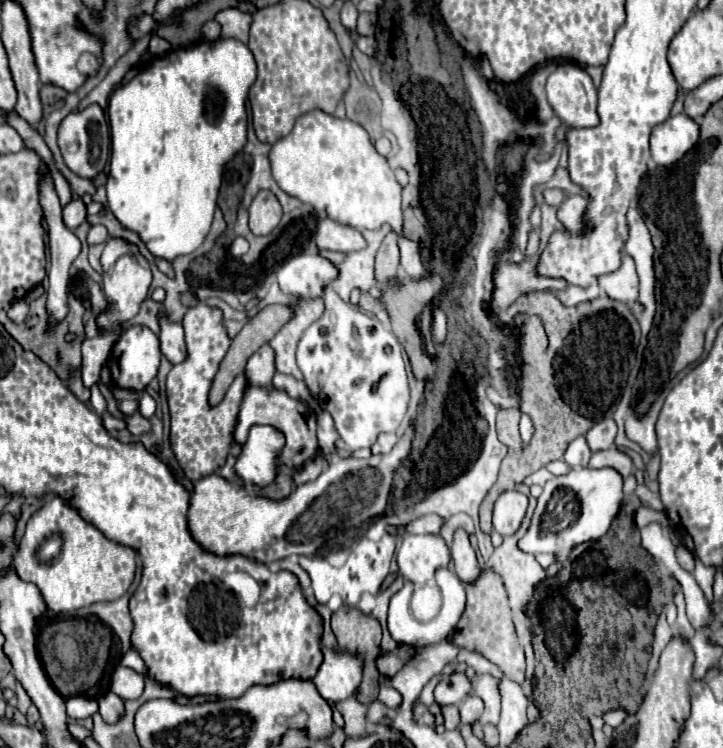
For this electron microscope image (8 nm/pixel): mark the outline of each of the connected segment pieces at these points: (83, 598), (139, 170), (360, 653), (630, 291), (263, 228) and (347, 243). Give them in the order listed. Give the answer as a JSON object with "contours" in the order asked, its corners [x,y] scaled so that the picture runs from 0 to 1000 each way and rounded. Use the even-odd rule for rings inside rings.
{"contours":[[[[77,660],[58,682],[41,690],[19,749],[19,762],[28,775],[55,786],[72,818],[100,818],[130,805],[155,805],[172,797],[188,767],[188,735],[149,722],[136,706],[116,698],[105,679]],[[72,714],[86,717],[83,741],[66,751],[55,751],[50,735]]],[[[304,51],[299,56],[277,56],[277,59],[268,59],[254,67],[238,67],[238,70],[216,78],[202,91],[196,91],[177,112],[158,120],[152,139],[149,139],[152,182],[155,182],[152,233],[149,233],[149,243],[147,243],[149,278],[155,281],[155,286],[160,286],[166,299],[172,299],[174,305],[180,305],[183,310],[188,310],[194,316],[194,321],[202,326],[202,332],[213,342],[221,342],[227,348],[241,348],[249,340],[268,337],[282,324],[282,318],[290,307],[290,299],[293,299],[296,281],[299,281],[299,265],[304,257],[307,227],[310,227],[313,217],[321,214],[321,209],[326,203],[332,203],[340,193],[340,128],[343,128],[343,118],[349,115],[351,107],[354,107],[354,83],[351,83],[351,75],[343,67],[343,61],[337,61],[335,56],[329,56],[324,51]]],[[[473,810],[459,821],[459,845],[467,864],[481,874],[509,882],[512,888],[526,877],[526,834],[520,826],[501,821],[484,810]]],[[[863,342],[863,353],[841,369],[830,369],[827,380],[846,401],[880,404],[880,398],[882,398],[882,366],[877,358],[877,348],[871,342]]],[[[371,254],[354,259],[354,265],[349,267],[349,275],[346,275],[343,283],[346,283],[346,307],[354,316],[373,313],[385,302],[385,297],[390,291],[387,270]]],[[[448,291],[440,299],[434,321],[437,321],[443,334],[462,334],[462,337],[473,337],[481,340],[481,342],[487,337],[495,337],[495,334],[506,332],[506,321],[492,305],[467,299],[456,291]]]]}

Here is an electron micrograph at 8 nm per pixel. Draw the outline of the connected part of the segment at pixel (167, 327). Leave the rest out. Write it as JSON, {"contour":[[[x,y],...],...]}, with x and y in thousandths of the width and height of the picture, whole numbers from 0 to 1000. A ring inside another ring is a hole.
{"contour":[[[221,420],[219,422],[219,433],[221,433],[221,460],[224,460],[224,473],[238,484],[246,487],[257,479],[257,463],[252,455],[252,433],[249,430],[238,430],[232,425],[232,420]]]}

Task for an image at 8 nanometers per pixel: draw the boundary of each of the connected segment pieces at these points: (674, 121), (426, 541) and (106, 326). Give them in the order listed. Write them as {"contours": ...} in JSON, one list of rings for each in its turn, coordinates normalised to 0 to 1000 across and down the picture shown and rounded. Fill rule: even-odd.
{"contours":[[[[938,152],[927,155],[918,166],[910,166],[899,182],[902,214],[910,222],[935,219],[963,190],[965,190],[965,166],[952,160],[952,155]]],[[[564,714],[556,719],[548,746],[553,767],[575,783],[584,783],[600,775],[600,765],[606,759],[620,757],[622,735],[609,717]]],[[[152,318],[147,324],[147,332],[141,337],[141,358],[144,358],[141,382],[149,409],[136,420],[133,433],[138,444],[152,444],[163,436],[172,436],[177,428],[183,428],[191,420],[194,406],[205,396],[210,366],[207,366],[207,353],[191,340],[191,332],[160,318]]]]}

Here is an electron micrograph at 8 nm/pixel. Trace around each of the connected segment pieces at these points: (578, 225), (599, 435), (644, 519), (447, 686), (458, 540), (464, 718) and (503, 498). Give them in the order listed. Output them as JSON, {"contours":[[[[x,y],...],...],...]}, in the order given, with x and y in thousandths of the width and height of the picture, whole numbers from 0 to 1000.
{"contours":[[[[783,259],[780,270],[772,278],[772,294],[788,307],[788,310],[808,310],[805,286],[813,275],[813,267],[797,259]]],[[[846,559],[830,561],[811,580],[811,591],[813,591],[813,596],[816,596],[819,604],[846,599],[849,596],[849,586],[852,586],[852,564]]],[[[896,676],[882,679],[882,682],[880,682],[880,703],[882,703],[882,706],[891,706],[891,703],[899,701],[899,698],[913,698],[913,701],[921,701],[924,706],[929,706],[918,684],[907,684],[907,682],[896,679]]],[[[631,898],[625,904],[611,904],[611,909],[606,912],[606,917],[600,922],[603,939],[609,944],[636,941],[647,928],[650,928],[650,912],[647,912],[645,901],[636,901],[636,898]]],[[[631,706],[628,711],[628,727],[625,727],[625,746],[631,751],[631,770],[642,778],[653,778],[658,775],[664,759],[658,751],[658,741],[656,733],[650,727],[647,711],[639,706]]],[[[647,930],[639,941],[636,941],[636,968],[645,971],[645,968],[653,968],[656,963],[664,960],[669,949],[669,939],[661,933],[661,930]]],[[[716,655],[694,658],[683,674],[683,695],[680,703],[694,717],[705,717],[716,709],[725,687],[728,687],[730,666]]]]}

